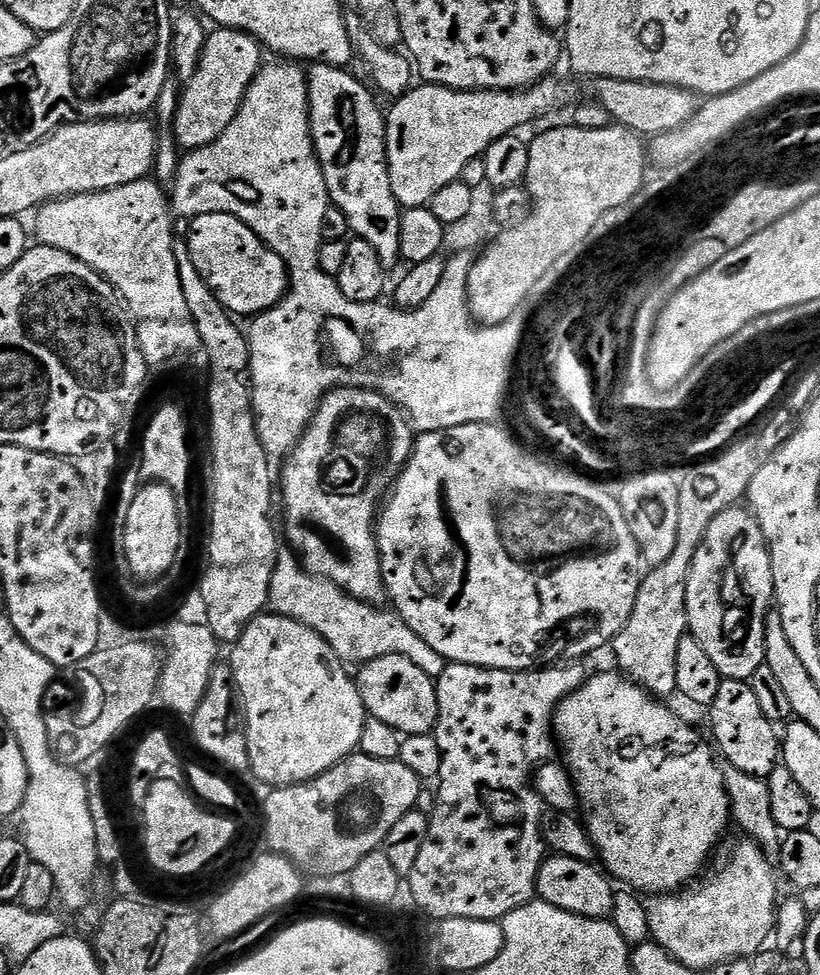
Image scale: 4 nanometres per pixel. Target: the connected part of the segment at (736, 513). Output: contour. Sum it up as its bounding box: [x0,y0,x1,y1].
[686,506,774,681]

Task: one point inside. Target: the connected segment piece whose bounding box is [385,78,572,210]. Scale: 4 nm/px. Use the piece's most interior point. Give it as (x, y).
(431, 132)

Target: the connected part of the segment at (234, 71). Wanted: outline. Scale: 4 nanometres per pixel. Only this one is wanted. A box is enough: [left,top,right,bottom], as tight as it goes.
[176,27,262,149]

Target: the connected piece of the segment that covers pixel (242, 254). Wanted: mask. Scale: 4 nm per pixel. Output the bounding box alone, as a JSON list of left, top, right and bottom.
[186,214,288,318]

